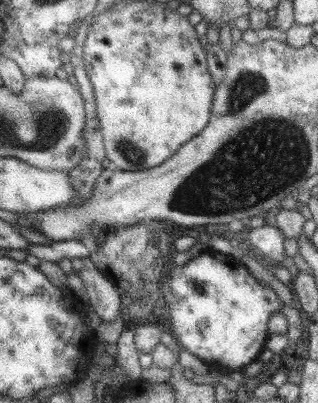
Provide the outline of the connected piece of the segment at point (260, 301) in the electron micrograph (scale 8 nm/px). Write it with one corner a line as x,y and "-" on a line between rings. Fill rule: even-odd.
205,250
184,265
173,265
172,268
168,273
164,273
159,285
169,309
169,314
164,315
161,324
169,329
180,349
195,355
207,365
215,365
229,371
243,369
258,359
269,337
266,325
268,317
272,313
280,313
282,309
282,300
274,291
254,279
240,261
214,250

